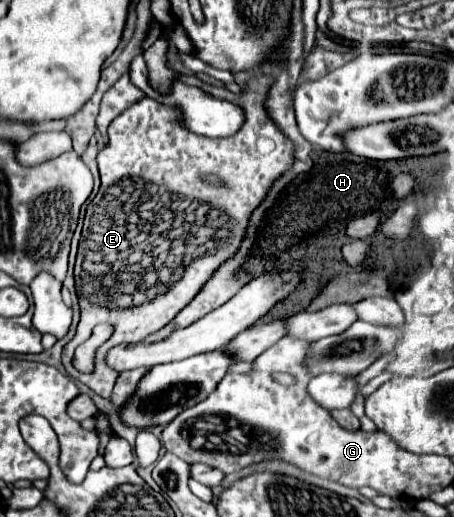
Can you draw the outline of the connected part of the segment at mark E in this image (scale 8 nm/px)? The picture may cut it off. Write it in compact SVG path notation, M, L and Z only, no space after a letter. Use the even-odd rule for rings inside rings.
M158 38L144 52L144 60L150 70L150 84L156 90L168 92L172 78L180 76L184 84L202 88L214 98L238 104L244 110L244 124L234 136L228 136L228 138L198 136L183 126L181 113L177 108L165 106L148 97L130 106L124 114L120 114L110 124L108 128L110 142L98 154L98 170L100 170L102 186L96 198L86 208L82 244L78 246L76 268L74 268L76 292L78 292L78 304L80 304L80 324L78 324L76 336L64 346L64 352L62 352L62 364L66 372L74 380L84 382L104 398L110 396L110 390L118 376L118 372L108 368L104 362L106 350L122 342L142 342L148 334L166 326L166 322L170 322L170 318L174 318L174 314L178 314L178 310L182 310L182 306L186 306L186 302L194 298L194 294L198 292L198 286L202 286L202 282L210 276L210 270L214 270L214 266L218 266L222 258L228 258L230 254L234 254L234 250L238 250L252 208L258 206L258 202L264 198L270 182L274 182L278 174L282 174L292 166L292 144L266 116L266 110L262 106L262 100L270 84L268 78L254 80L246 92L236 96L228 90L204 84L196 76L184 76L184 74L176 74L174 70L168 70L166 48L168 44ZM156 76L160 76L162 86L156 86L154 82ZM206 176L216 176L220 184L206 182ZM102 322L114 326L114 332L110 340L106 340L96 350L94 370L90 374L82 374L72 366L74 350L82 342L86 342L92 334L92 328Z

